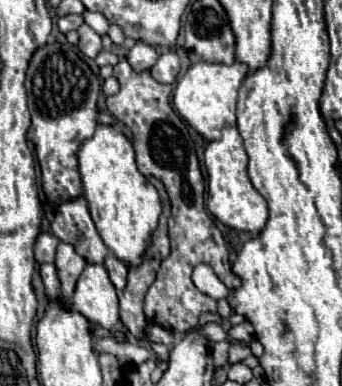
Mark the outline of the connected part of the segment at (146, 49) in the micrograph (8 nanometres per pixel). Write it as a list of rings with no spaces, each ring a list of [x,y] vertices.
[[[138,41],[130,51],[128,51],[128,63],[132,65],[132,69],[136,71],[136,73],[142,73],[142,71],[146,71],[146,69],[150,69],[156,61],[158,61],[158,51],[152,47],[152,45],[148,45],[148,43],[144,43],[144,41]]]

